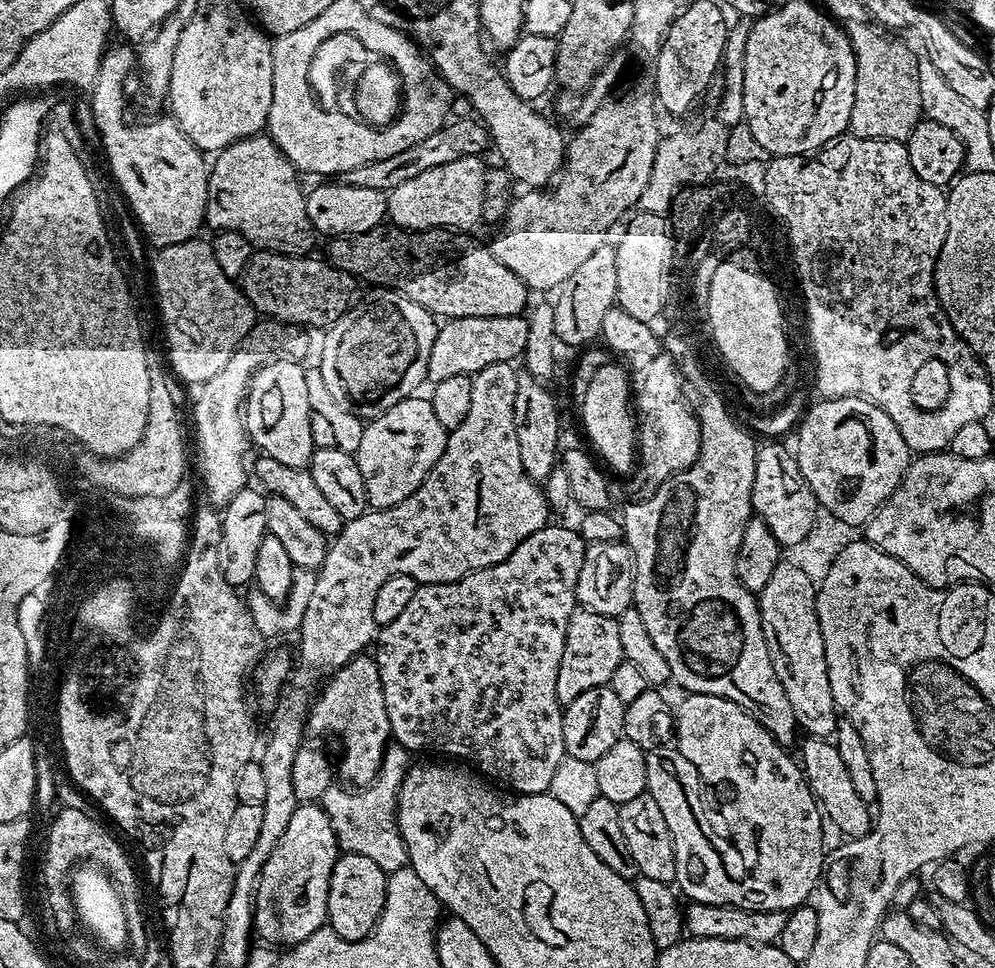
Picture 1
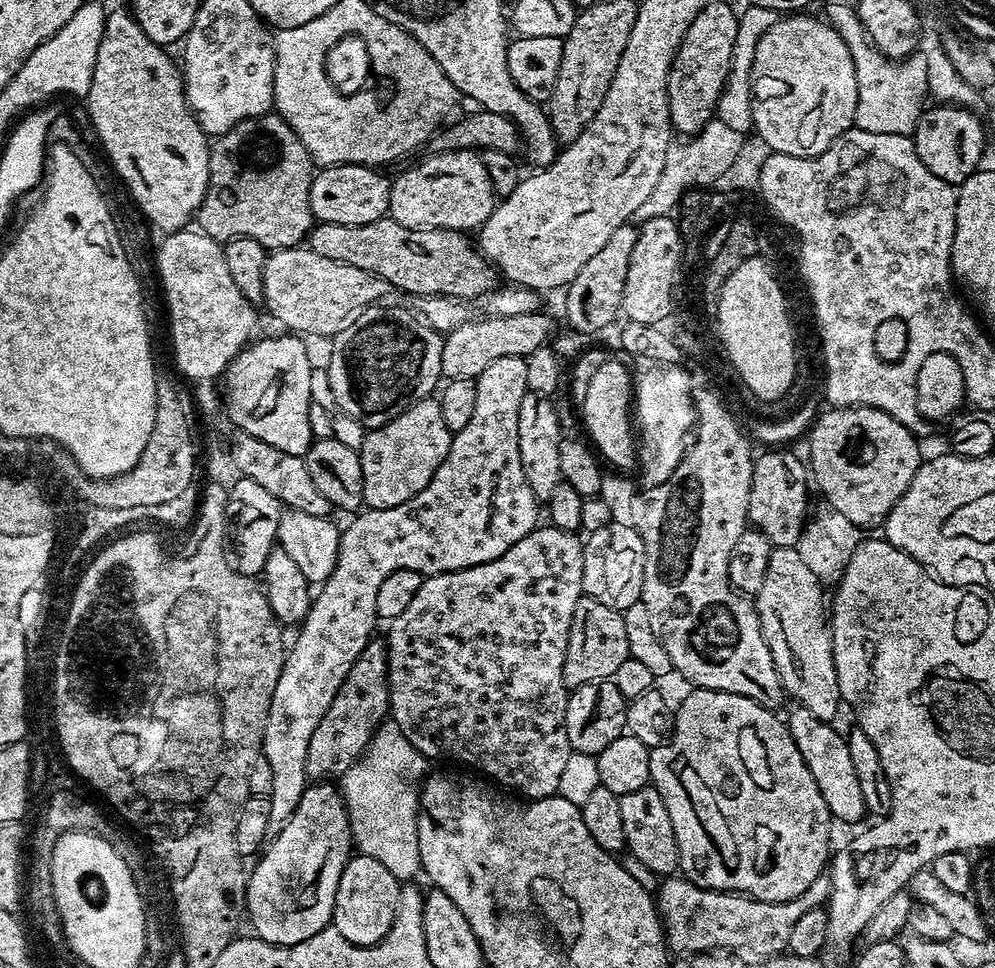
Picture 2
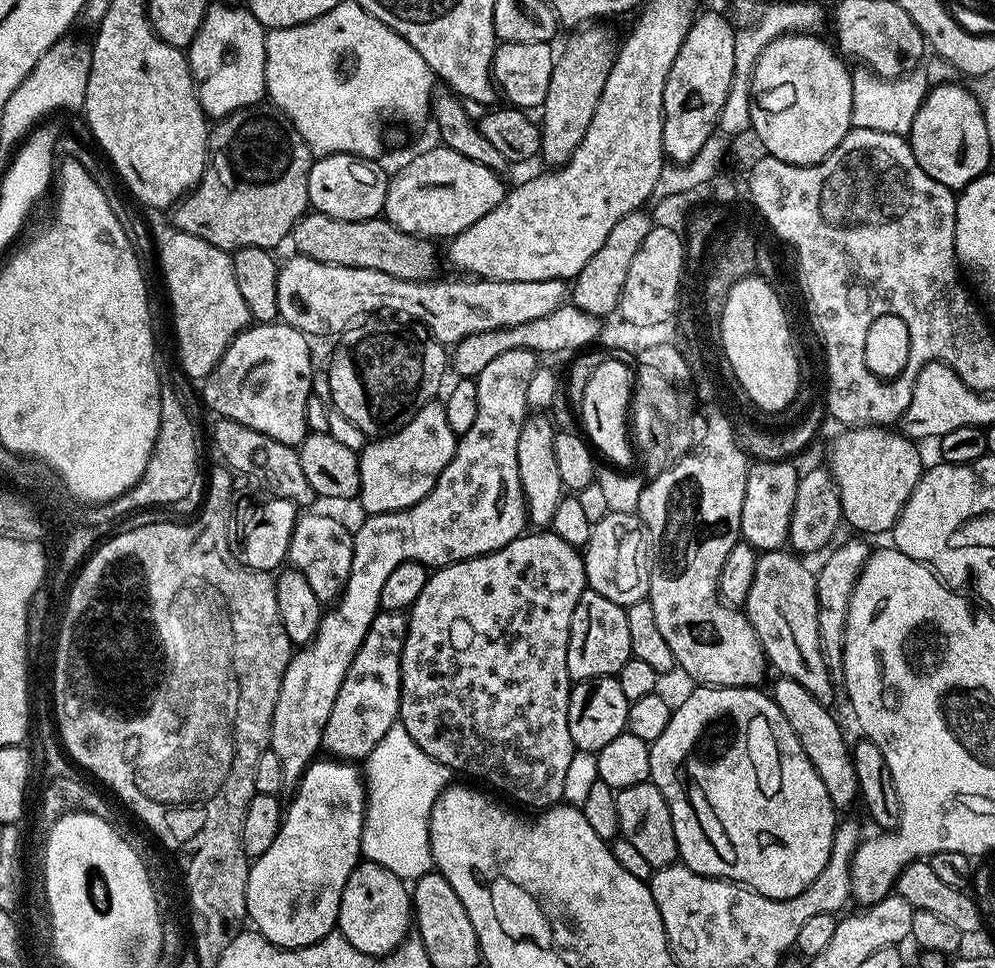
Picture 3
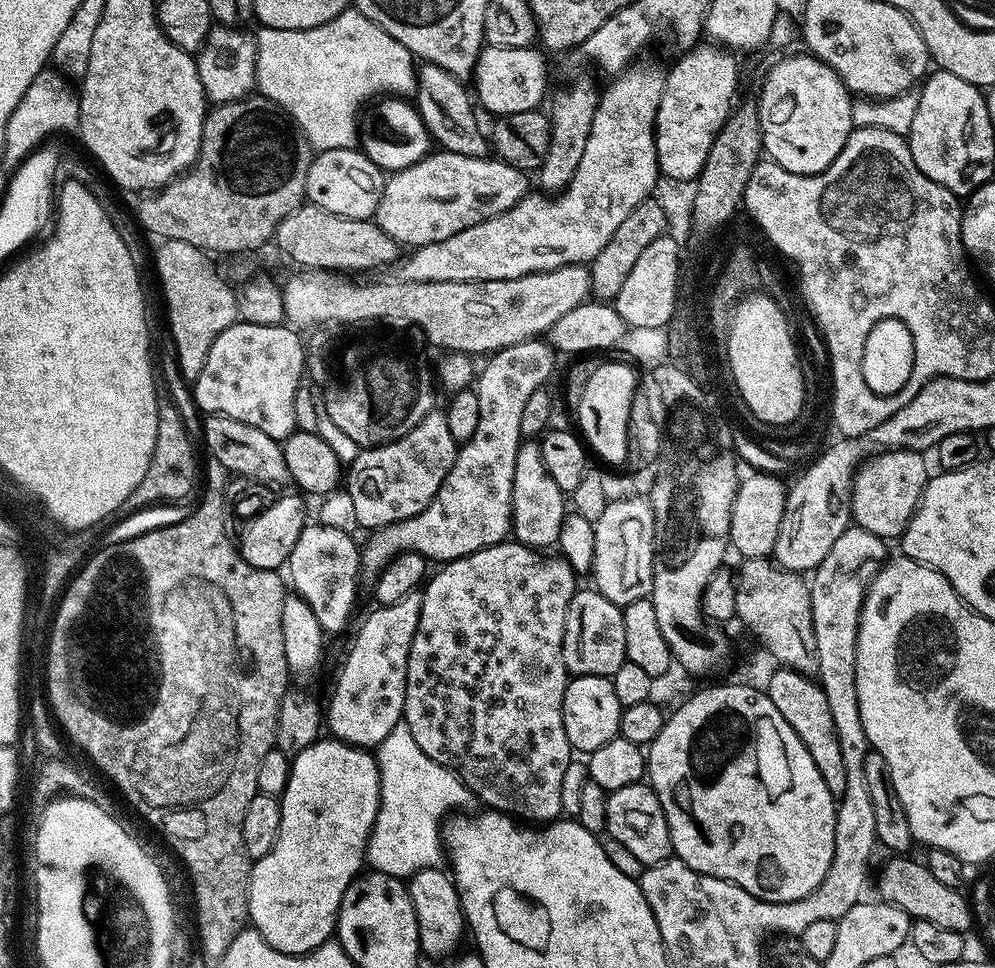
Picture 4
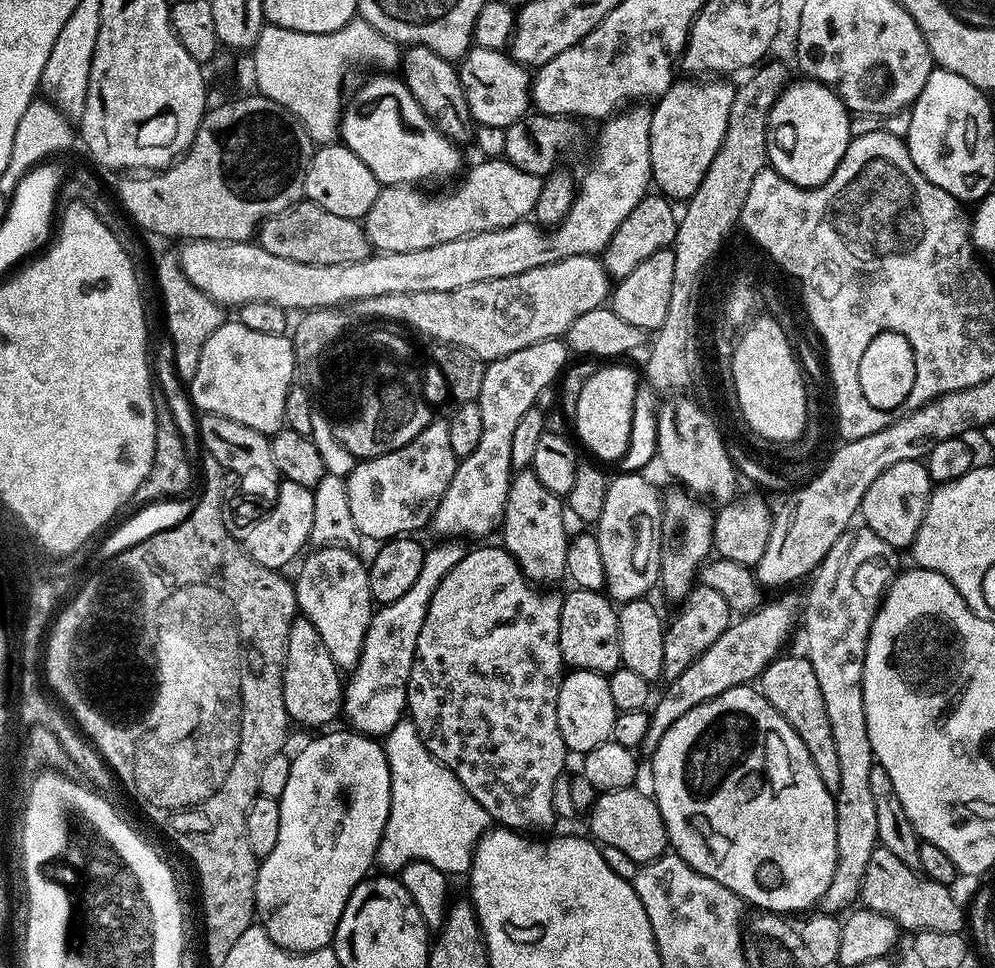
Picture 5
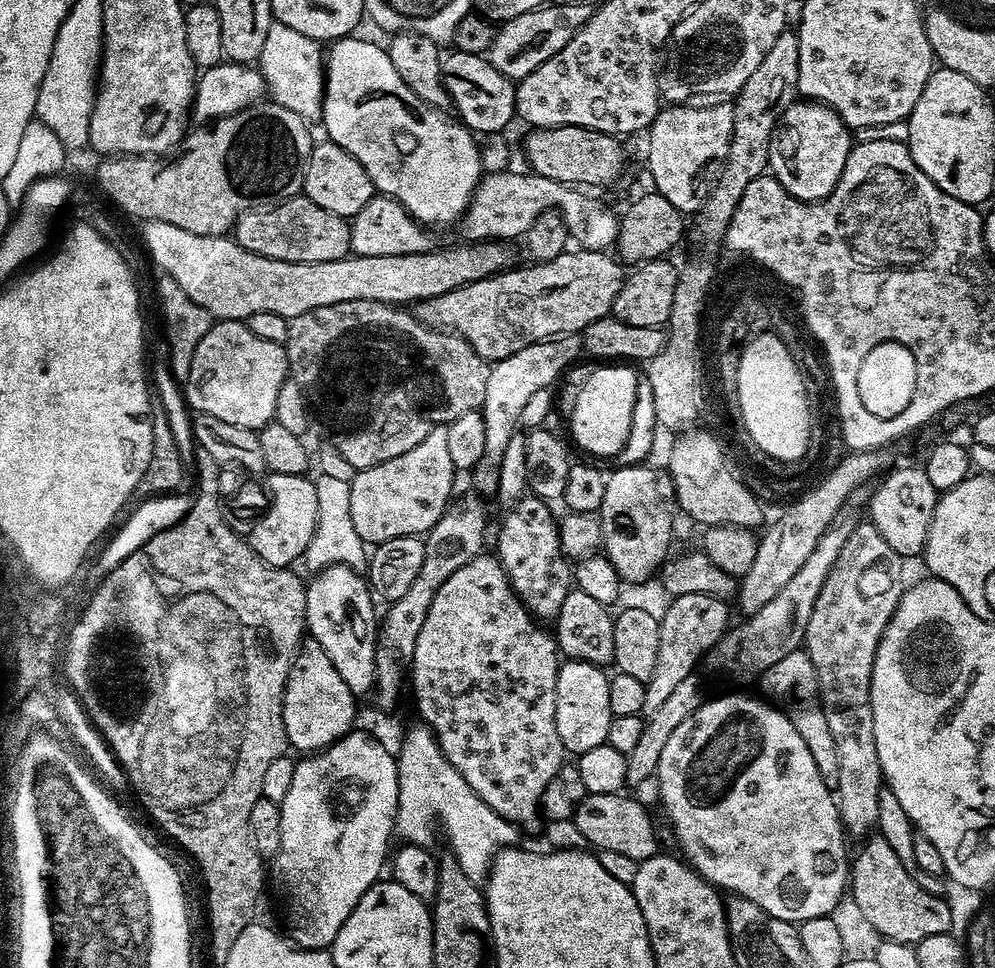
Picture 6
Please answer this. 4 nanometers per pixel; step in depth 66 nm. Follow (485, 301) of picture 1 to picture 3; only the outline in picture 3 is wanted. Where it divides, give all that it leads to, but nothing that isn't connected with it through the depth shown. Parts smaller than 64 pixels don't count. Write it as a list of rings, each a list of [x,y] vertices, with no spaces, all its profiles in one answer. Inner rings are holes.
[[[315,210],[304,213],[292,228],[290,244],[295,251],[306,258],[314,258],[314,262],[330,262],[334,266],[354,266],[366,270],[382,270],[382,274],[394,274],[394,278],[403,280],[431,280],[436,272],[436,248],[431,239],[414,234],[406,234],[398,230],[392,223],[383,218],[374,220],[339,220]]]

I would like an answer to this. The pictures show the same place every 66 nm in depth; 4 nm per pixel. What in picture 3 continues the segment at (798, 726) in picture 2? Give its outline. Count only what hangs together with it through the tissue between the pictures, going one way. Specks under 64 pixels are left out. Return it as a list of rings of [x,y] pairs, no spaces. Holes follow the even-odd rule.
[[[777,679],[777,684],[770,688],[770,695],[776,705],[782,710],[786,722],[790,722],[790,730],[802,742],[802,750],[806,750],[806,758],[818,770],[818,778],[822,778],[822,786],[826,786],[826,794],[830,794],[830,802],[837,810],[844,810],[852,803],[857,803],[860,787],[858,774],[854,770],[854,762],[850,751],[850,744],[844,741],[844,732],[838,721],[832,717],[832,708],[818,702],[802,682]]]

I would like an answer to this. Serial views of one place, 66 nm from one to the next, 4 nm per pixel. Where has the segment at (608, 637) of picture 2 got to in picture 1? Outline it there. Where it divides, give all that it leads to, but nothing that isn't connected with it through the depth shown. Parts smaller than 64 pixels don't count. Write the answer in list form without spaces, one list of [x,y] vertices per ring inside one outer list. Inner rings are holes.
[[[577,610],[572,613],[568,629],[566,630],[566,646],[562,650],[562,662],[558,668],[558,698],[561,705],[567,706],[578,698],[578,694],[586,694],[586,690],[603,688],[609,683],[618,670],[618,666],[626,658],[622,648],[622,637],[618,634],[620,621],[614,616],[603,616],[602,613],[592,612],[589,610]]]

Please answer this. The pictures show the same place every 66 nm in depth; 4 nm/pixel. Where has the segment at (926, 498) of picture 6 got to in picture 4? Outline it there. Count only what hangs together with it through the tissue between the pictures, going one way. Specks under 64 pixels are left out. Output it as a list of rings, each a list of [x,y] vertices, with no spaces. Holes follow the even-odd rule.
[[[894,448],[865,459],[852,478],[852,519],[855,527],[870,530],[886,542],[903,536],[908,519],[920,505],[920,496],[928,485],[930,471],[919,452]]]

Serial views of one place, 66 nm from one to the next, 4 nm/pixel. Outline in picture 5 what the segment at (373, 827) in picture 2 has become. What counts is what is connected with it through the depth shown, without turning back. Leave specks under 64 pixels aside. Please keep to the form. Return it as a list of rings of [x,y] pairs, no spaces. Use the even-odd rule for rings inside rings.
[[[410,718],[398,721],[383,741],[390,766],[390,814],[386,818],[384,840],[376,851],[376,864],[385,873],[399,874],[409,860],[429,861],[447,876],[467,875],[480,837],[492,819],[486,809],[474,801],[457,776],[426,750]]]

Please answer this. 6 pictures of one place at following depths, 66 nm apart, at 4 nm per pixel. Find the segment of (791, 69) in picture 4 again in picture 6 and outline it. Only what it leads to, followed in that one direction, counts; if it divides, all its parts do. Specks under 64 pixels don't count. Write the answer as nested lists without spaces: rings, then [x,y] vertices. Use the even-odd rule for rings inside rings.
[[[815,102],[791,104],[780,115],[770,142],[768,166],[771,175],[793,196],[805,202],[825,200],[838,186],[846,158],[854,143],[853,133],[832,108]]]

